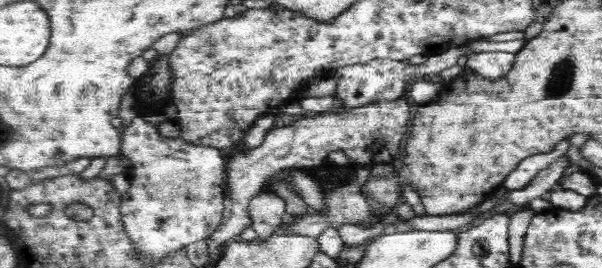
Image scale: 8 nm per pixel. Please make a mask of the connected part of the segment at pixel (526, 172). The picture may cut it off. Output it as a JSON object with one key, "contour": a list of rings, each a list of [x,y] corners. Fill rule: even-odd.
{"contour":[[[568,138],[561,140],[554,148],[556,149],[552,150],[552,152],[524,158],[524,160],[506,176],[501,186],[506,187],[508,190],[522,190],[522,188],[526,188],[541,170],[544,170],[544,168],[554,163],[562,151],[570,148],[570,141],[568,141]]]}

